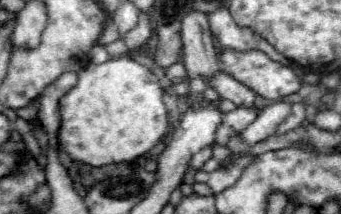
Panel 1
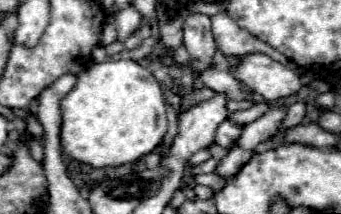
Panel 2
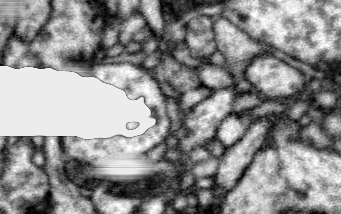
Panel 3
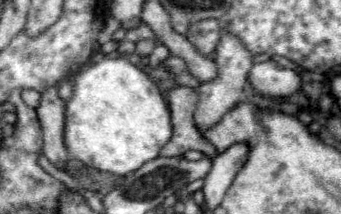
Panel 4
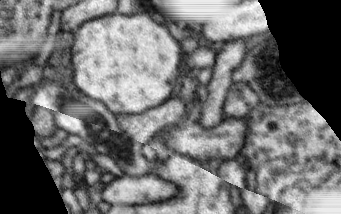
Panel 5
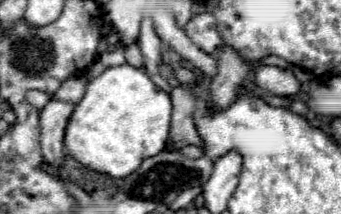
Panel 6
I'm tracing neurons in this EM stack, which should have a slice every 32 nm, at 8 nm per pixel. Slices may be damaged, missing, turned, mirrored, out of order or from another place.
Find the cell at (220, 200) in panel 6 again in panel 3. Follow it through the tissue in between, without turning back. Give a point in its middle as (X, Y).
(232, 166)

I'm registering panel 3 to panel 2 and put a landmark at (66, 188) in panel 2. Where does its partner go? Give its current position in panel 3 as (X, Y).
(66, 187)

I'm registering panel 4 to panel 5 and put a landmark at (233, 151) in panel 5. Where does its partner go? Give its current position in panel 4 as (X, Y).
(247, 63)

